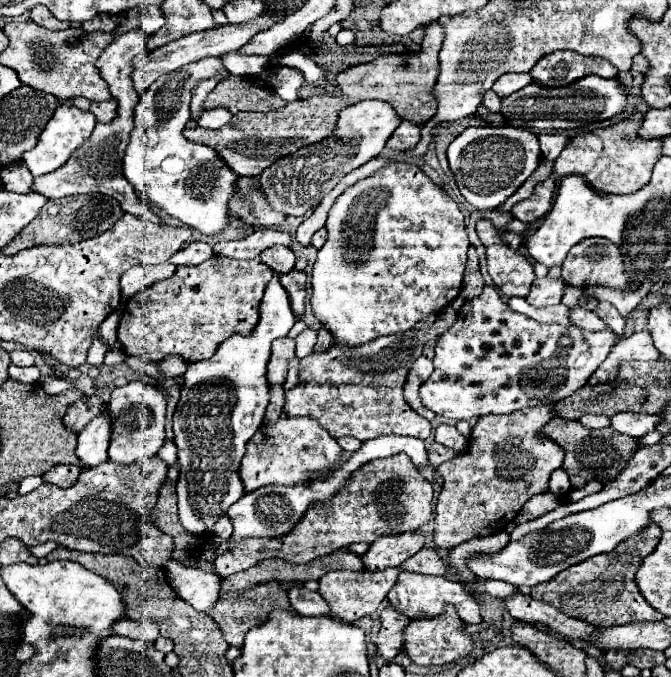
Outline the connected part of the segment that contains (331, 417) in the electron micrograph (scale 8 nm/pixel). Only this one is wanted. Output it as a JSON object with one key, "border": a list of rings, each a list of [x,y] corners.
{"border":[[[444,308],[436,322],[424,330],[406,330],[402,334],[380,336],[364,346],[346,348],[332,344],[322,354],[310,354],[300,360],[300,382],[296,388],[286,392],[284,410],[290,416],[314,416],[334,438],[352,436],[358,440],[376,438],[382,434],[416,436],[426,440],[432,426],[426,418],[416,414],[404,398],[404,382],[408,366],[414,364],[422,354],[428,340],[438,338],[456,320],[454,308]]]}

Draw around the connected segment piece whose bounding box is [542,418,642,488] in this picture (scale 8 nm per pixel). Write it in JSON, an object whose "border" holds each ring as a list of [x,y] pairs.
{"border":[[[552,418],[544,430],[542,430],[548,438],[552,438],[554,442],[558,442],[562,446],[562,450],[566,452],[564,458],[564,470],[570,476],[570,484],[572,488],[582,488],[588,482],[596,480],[602,484],[610,484],[618,478],[618,474],[628,466],[628,460],[640,450],[640,440],[632,438],[632,436],[624,436],[612,428],[604,428],[604,430],[588,430],[582,428],[580,422],[576,420],[564,420],[564,418]]]}

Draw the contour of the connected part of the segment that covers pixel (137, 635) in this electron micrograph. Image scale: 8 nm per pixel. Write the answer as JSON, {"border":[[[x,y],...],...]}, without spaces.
{"border":[[[120,618],[112,624],[112,632],[120,634],[120,636],[128,636],[134,640],[142,640],[146,644],[152,644],[160,632],[158,626],[148,622],[148,620],[130,620],[130,618]]]}

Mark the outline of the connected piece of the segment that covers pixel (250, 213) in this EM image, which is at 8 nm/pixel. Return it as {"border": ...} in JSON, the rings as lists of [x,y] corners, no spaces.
{"border":[[[240,178],[236,196],[232,196],[230,214],[236,214],[242,222],[256,228],[272,228],[284,222],[284,214],[272,210],[264,196],[256,188],[256,178]]]}

